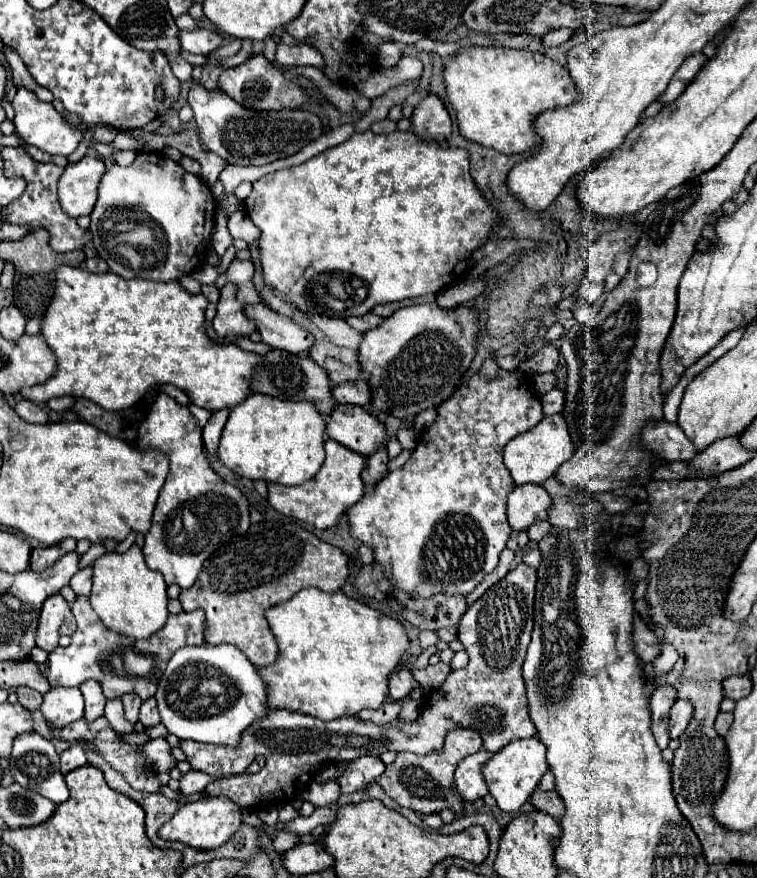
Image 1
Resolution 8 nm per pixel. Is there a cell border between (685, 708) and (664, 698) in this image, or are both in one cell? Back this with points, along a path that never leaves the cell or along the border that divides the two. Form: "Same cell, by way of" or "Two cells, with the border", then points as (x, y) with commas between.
Two cells, with the border (671, 745), (669, 743), (669, 732), (667, 723), (670, 708), (674, 705), (674, 702), (677, 699)

